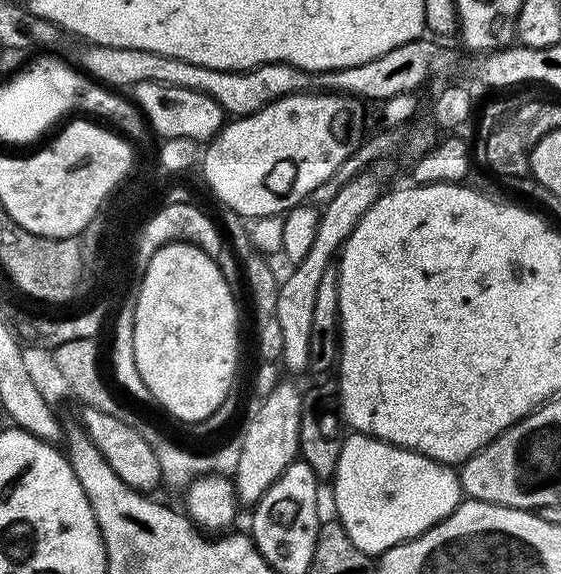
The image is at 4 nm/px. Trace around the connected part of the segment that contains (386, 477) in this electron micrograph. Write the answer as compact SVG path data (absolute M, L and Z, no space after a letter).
M360 433L346 438L339 453L337 471L333 474L331 486L333 486L333 503L337 506L336 518L340 520L351 541L363 553L372 557L380 557L387 549L406 543L408 539L414 539L431 530L435 524L444 521L463 501L458 472L452 466L436 463L426 455L420 455L418 451L394 447L383 439L375 439L372 435Z

